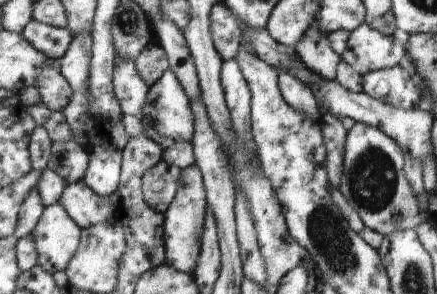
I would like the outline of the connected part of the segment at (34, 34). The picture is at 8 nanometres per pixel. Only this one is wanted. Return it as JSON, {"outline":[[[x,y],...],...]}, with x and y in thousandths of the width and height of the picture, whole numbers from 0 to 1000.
{"outline":[[[71,65],[50,102],[55,133],[108,197],[135,204],[146,194],[167,136],[153,95],[114,88]]]}

